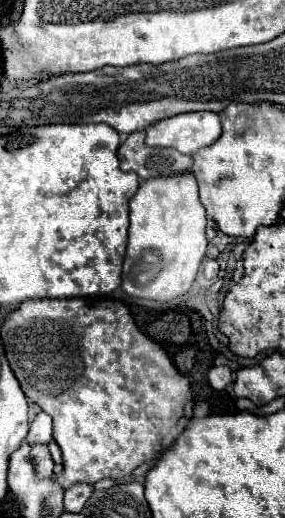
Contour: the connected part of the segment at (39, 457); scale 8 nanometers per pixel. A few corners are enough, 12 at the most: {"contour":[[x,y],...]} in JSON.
{"contour":[[36,444],[30,452],[38,476],[50,478],[54,460],[46,444]]}

